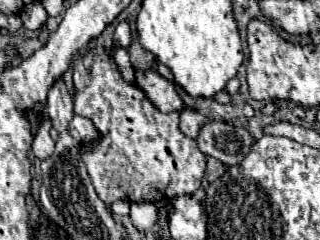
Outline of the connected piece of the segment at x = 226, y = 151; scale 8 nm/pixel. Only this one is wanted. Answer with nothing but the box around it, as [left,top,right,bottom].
[197,121,251,165]

